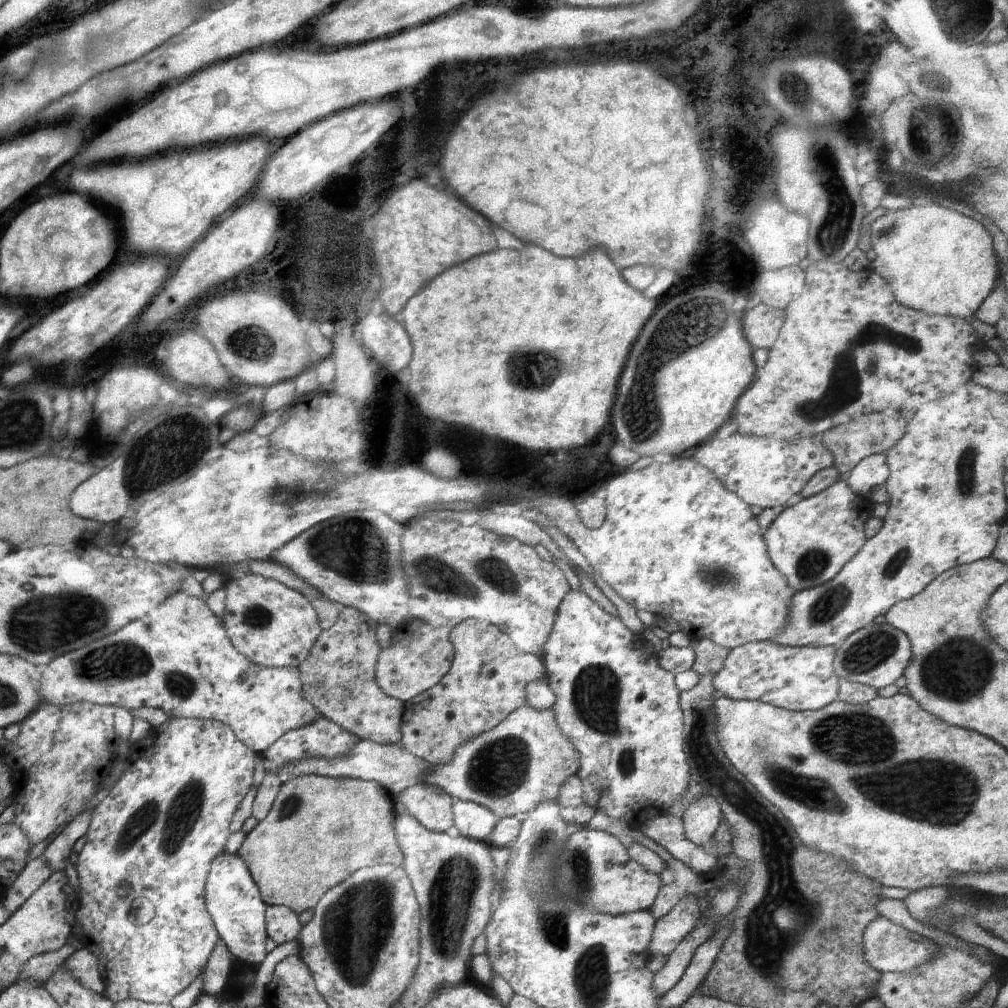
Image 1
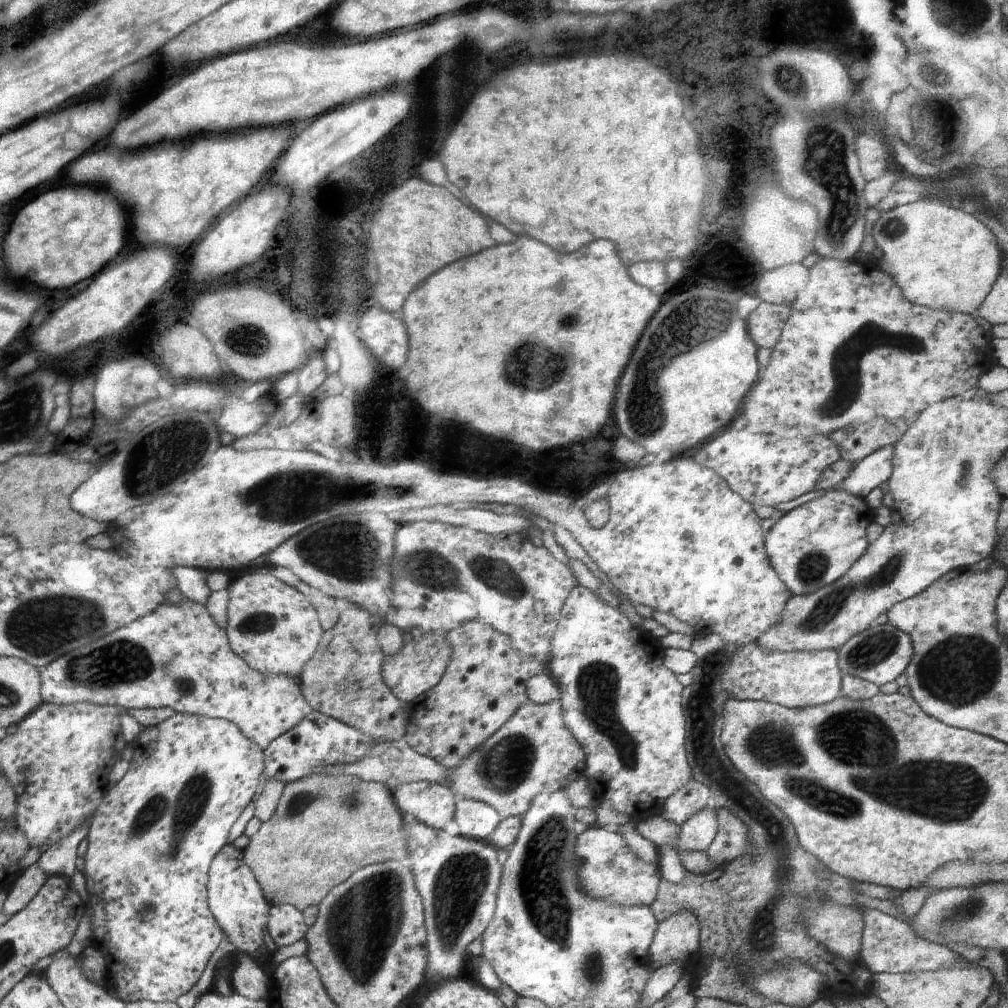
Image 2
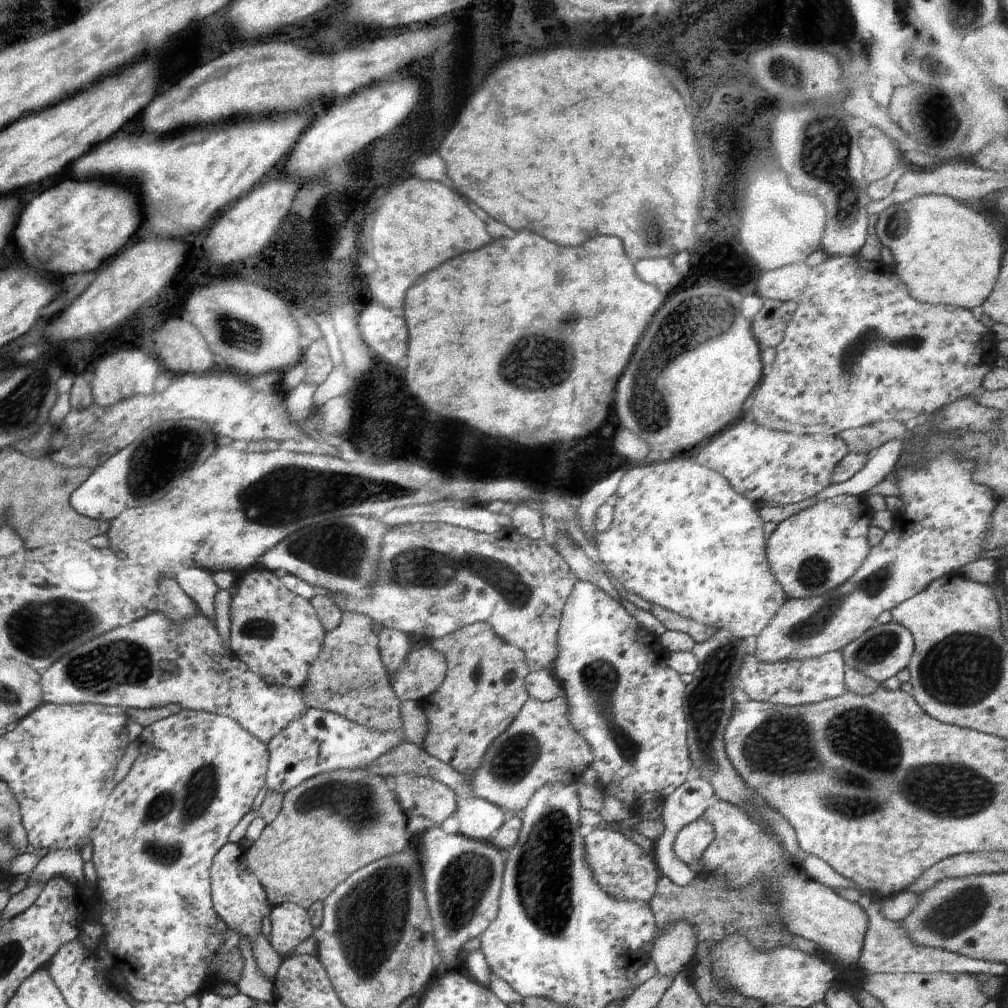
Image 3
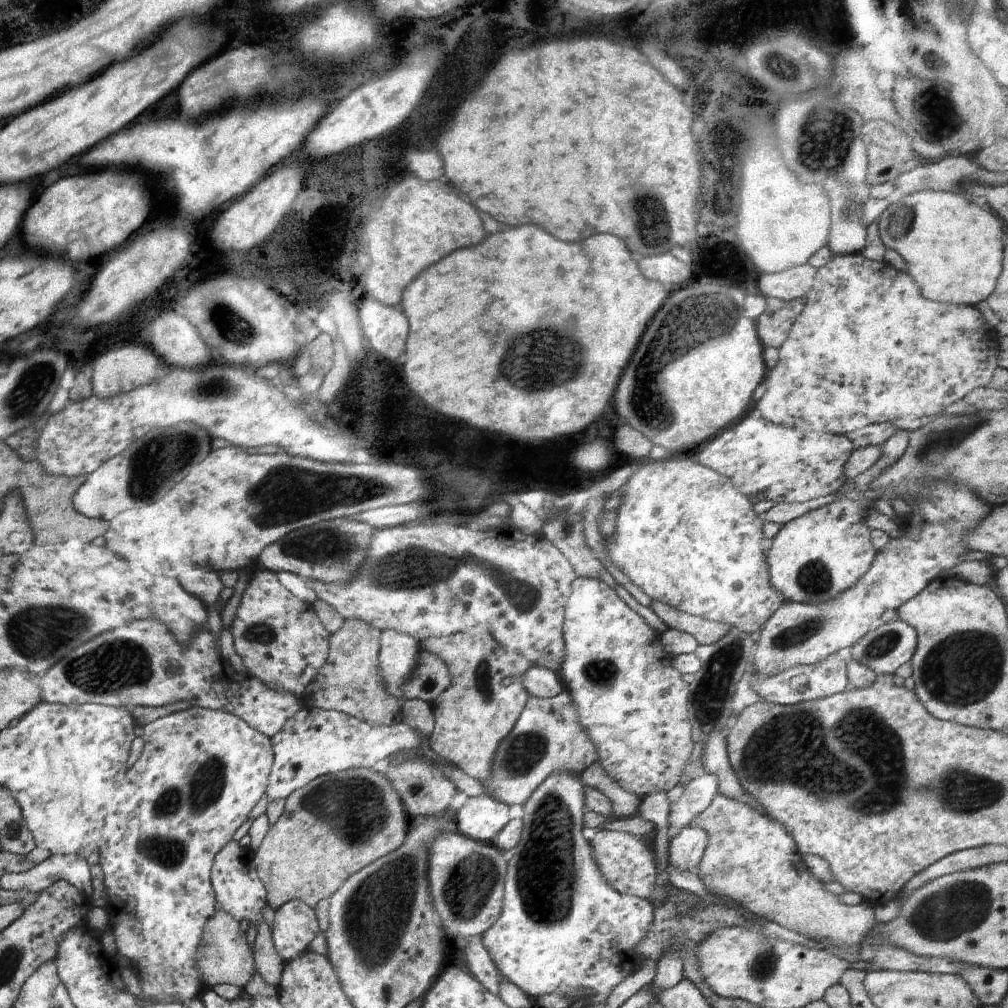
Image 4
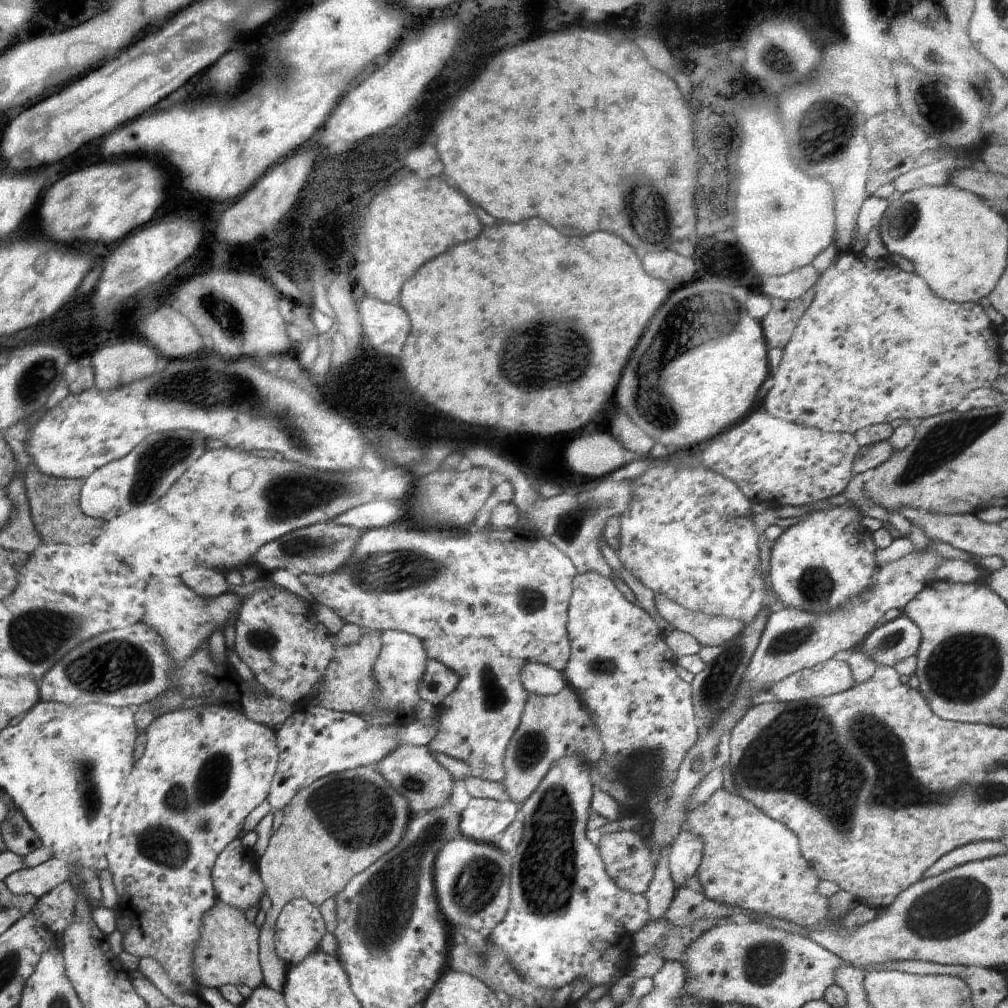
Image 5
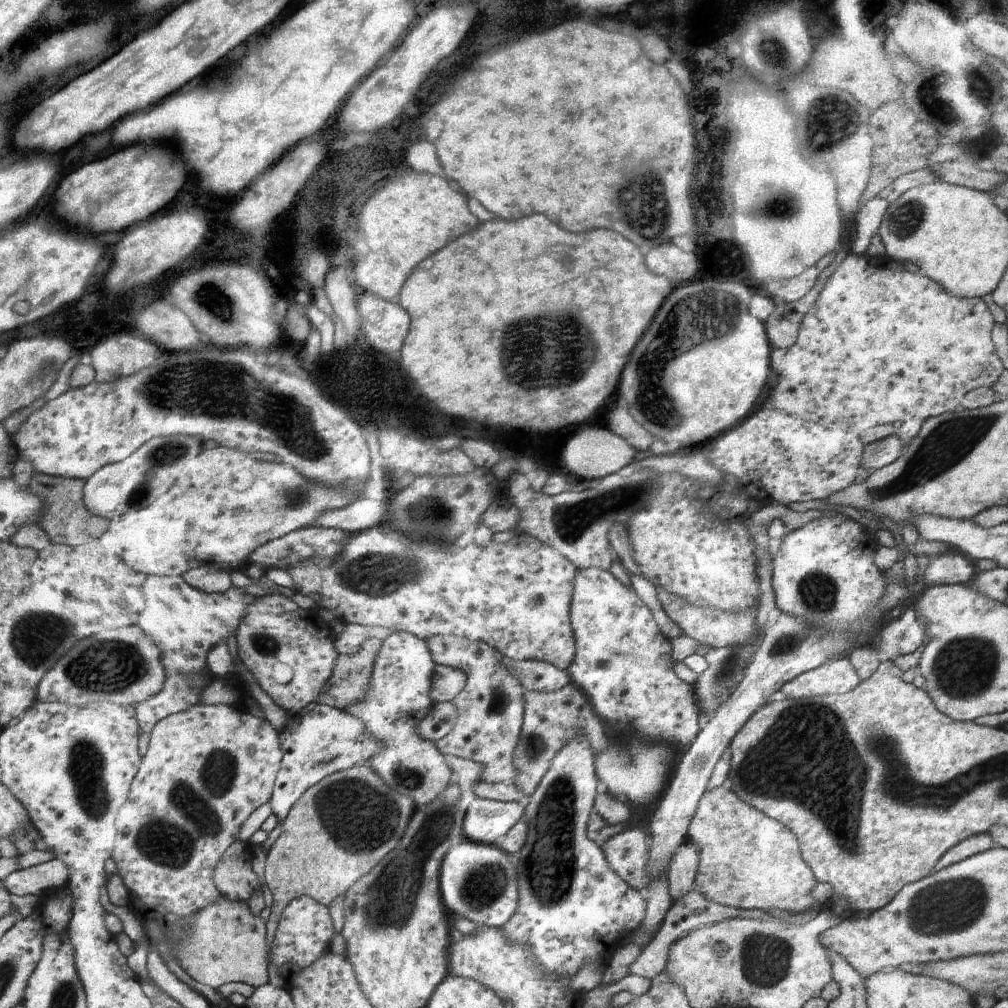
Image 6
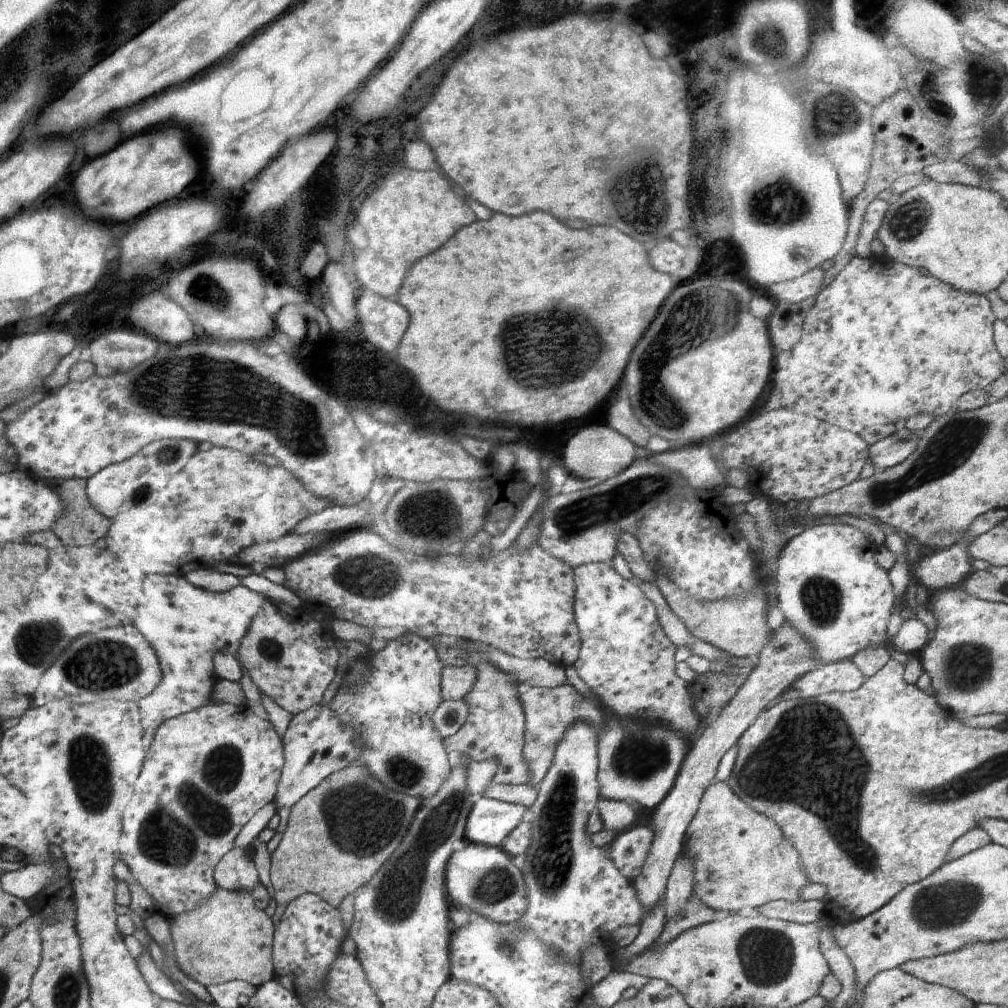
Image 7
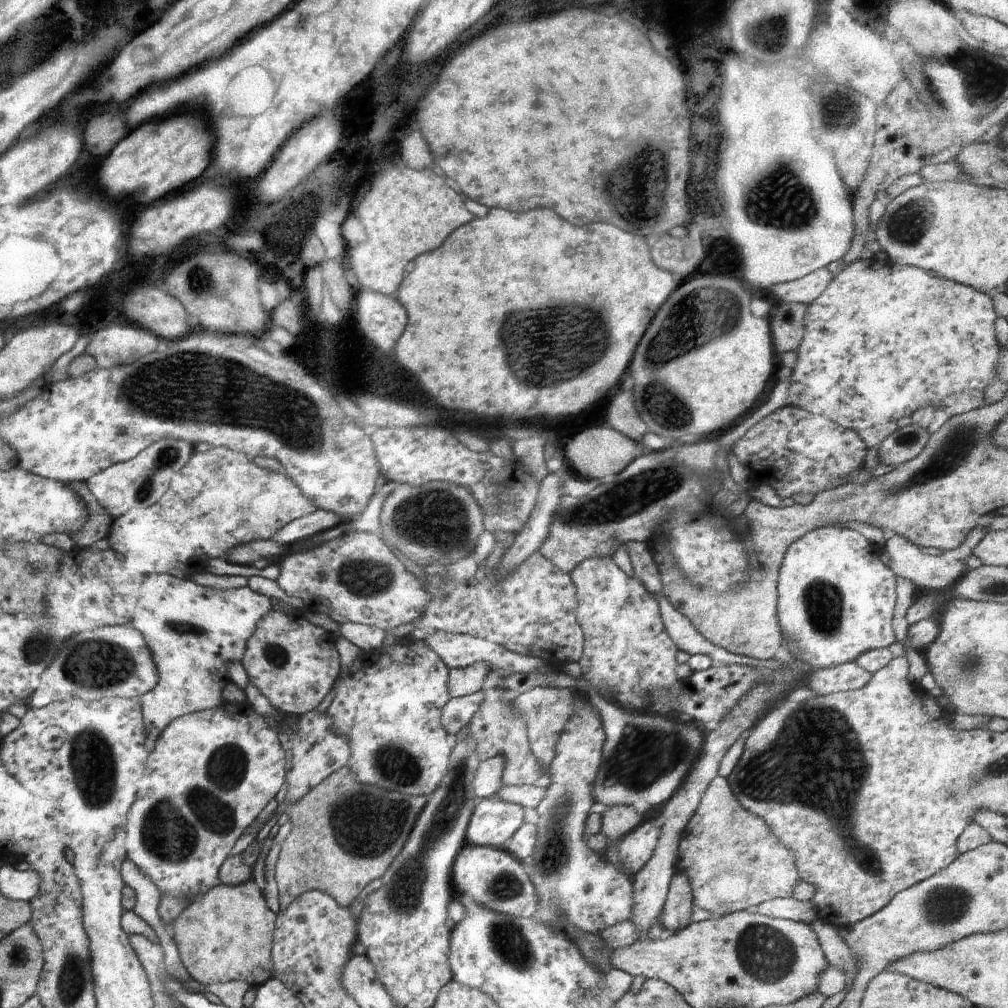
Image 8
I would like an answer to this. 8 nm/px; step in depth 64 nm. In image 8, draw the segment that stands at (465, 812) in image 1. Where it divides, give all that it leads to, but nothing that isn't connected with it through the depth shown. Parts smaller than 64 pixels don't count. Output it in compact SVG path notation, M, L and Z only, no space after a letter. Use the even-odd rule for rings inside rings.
M494 797L481 799L469 822L470 844L503 848L522 826L523 814L523 806Z

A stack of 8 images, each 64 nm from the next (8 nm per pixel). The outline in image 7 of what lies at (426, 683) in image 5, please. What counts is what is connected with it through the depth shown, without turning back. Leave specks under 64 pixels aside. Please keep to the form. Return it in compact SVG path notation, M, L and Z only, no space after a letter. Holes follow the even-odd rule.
M471 665L447 666L441 672L441 697L444 701L457 701L472 691L476 669Z

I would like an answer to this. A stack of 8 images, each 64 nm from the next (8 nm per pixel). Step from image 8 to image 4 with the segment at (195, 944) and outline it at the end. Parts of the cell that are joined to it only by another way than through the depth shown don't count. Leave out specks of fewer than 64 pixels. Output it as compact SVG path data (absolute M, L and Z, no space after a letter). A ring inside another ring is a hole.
M220 908L217 915L210 919L206 928L205 940L198 954L198 964L201 968L205 983L235 984L244 990L246 983L255 971L253 948L248 946L246 933L240 932L240 921L234 918L226 909Z

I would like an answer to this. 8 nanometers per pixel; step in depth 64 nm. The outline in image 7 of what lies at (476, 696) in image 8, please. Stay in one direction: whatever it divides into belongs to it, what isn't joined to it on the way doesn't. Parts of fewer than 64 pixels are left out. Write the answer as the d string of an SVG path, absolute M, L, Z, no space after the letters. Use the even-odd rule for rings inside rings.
M465 700L442 701L432 716L433 730L442 739L452 736L465 723L468 705Z

